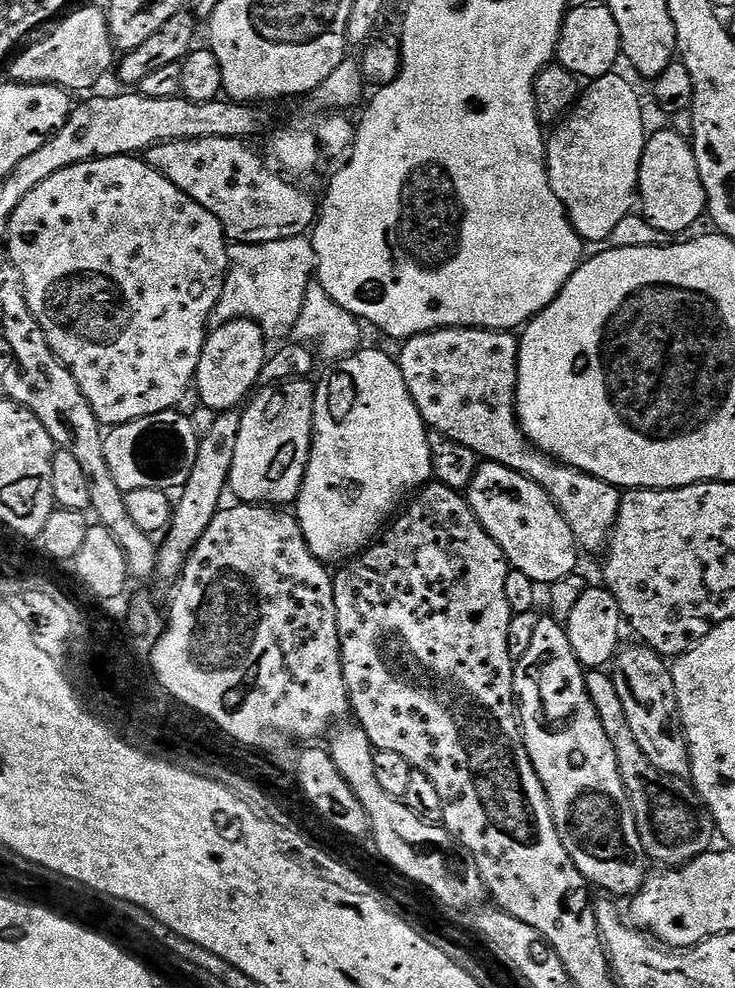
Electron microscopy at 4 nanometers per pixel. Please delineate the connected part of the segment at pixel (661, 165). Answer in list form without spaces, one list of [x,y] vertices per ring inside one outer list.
[[[665,130],[647,137],[640,163],[638,204],[644,207],[642,215],[654,230],[669,234],[684,232],[700,219],[705,219],[708,199],[698,174],[698,162],[692,153],[691,143],[677,132]]]

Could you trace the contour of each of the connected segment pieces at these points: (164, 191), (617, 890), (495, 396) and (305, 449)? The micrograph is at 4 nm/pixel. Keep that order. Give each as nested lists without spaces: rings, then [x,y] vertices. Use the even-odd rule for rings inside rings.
[[[111,156],[101,160],[87,160],[81,164],[70,166],[66,170],[58,170],[46,178],[14,210],[8,223],[7,259],[16,267],[24,283],[24,297],[42,330],[46,334],[46,342],[50,342],[50,350],[74,374],[74,382],[86,394],[94,414],[101,425],[115,426],[134,422],[143,416],[171,412],[176,404],[193,387],[198,370],[198,362],[202,358],[204,341],[210,331],[208,319],[224,289],[224,279],[228,273],[229,241],[224,234],[224,227],[210,210],[198,206],[194,198],[190,198],[174,182],[170,182],[158,170],[149,166],[147,159],[136,156]]]
[[[542,618],[534,630],[534,639],[530,641],[526,654],[522,654],[522,658],[514,664],[512,686],[518,701],[518,719],[530,762],[546,790],[554,826],[558,830],[558,838],[562,838],[566,846],[566,854],[570,854],[574,866],[578,866],[589,885],[597,889],[600,887],[604,891],[601,893],[612,898],[631,898],[639,892],[646,879],[644,847],[638,838],[638,826],[634,822],[634,810],[630,806],[622,774],[618,774],[614,746],[610,746],[610,738],[606,738],[606,730],[602,730],[594,702],[590,702],[585,675],[584,665],[578,662],[574,646],[570,646],[567,627],[557,620]]]
[[[440,328],[437,332],[424,332],[420,336],[409,336],[407,340],[403,341],[401,348],[404,349],[401,350],[400,356],[398,355],[398,363],[402,370],[402,378],[406,378],[410,398],[414,398],[425,425],[431,431],[441,432],[446,438],[474,450],[474,454],[479,456],[481,461],[501,464],[526,478],[530,478],[534,482],[538,482],[538,486],[542,486],[542,490],[546,490],[546,494],[550,494],[550,498],[554,502],[554,506],[558,506],[562,518],[566,518],[566,526],[570,526],[570,534],[574,534],[577,545],[583,551],[585,548],[588,552],[603,553],[607,549],[608,538],[612,535],[612,528],[616,524],[618,510],[620,509],[621,489],[614,487],[610,482],[602,482],[602,478],[594,478],[582,470],[571,468],[569,464],[561,464],[559,460],[554,460],[551,456],[537,452],[532,447],[532,443],[524,437],[524,431],[520,429],[520,422],[516,418],[516,371],[518,370],[518,358],[520,357],[520,341],[511,331],[497,330],[495,328]]]
[[[293,378],[261,387],[251,397],[247,407],[243,409],[238,442],[234,446],[234,462],[230,466],[228,475],[228,488],[237,496],[235,499],[239,503],[288,506],[299,496],[308,465],[308,455],[312,453],[312,419],[314,418],[316,389],[308,383],[307,379]]]

